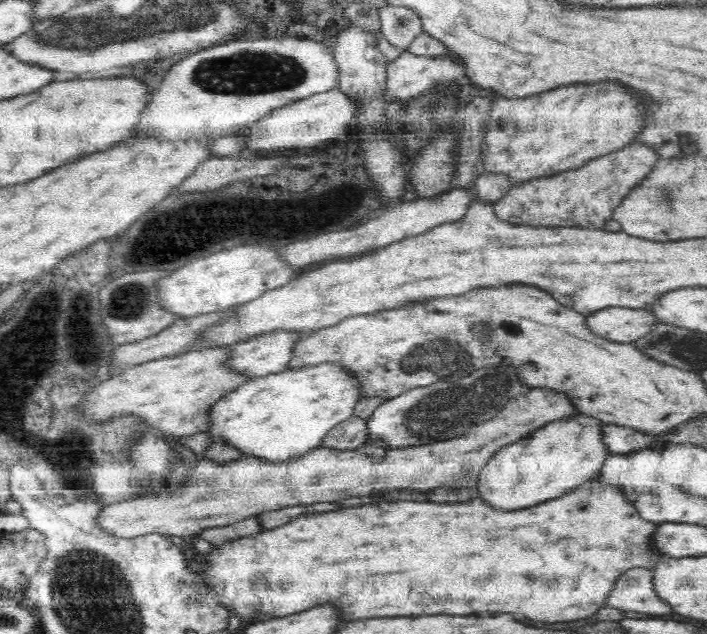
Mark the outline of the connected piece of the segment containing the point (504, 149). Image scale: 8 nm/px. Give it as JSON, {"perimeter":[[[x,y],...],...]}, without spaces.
{"perimeter":[[[610,86],[610,88],[562,88],[562,90],[554,90],[542,95],[516,100],[495,97],[490,105],[486,134],[484,134],[482,144],[480,144],[480,164],[478,165],[480,175],[505,178],[512,187],[520,187],[521,185],[532,183],[533,180],[537,180],[538,178],[550,178],[550,176],[574,171],[590,163],[592,160],[621,150],[633,143],[634,138],[638,136],[638,132],[634,128],[638,128],[638,120],[634,120],[634,104],[630,104],[630,96],[626,96],[626,92],[618,92],[618,88],[614,88],[614,86]]]}

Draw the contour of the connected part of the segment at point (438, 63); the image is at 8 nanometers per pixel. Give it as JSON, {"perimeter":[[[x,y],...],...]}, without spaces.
{"perimeter":[[[405,52],[388,64],[388,99],[396,105],[406,98],[421,96],[427,89],[434,90],[436,86],[459,82],[466,77],[466,59],[462,55],[448,52],[440,56],[417,56]]]}

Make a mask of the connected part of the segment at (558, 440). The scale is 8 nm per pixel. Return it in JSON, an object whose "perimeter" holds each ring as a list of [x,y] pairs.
{"perimeter":[[[578,413],[574,420],[563,420],[546,424],[534,431],[532,435],[520,442],[514,442],[498,452],[495,452],[479,472],[477,491],[479,499],[494,510],[510,512],[510,510],[524,510],[533,508],[550,500],[560,499],[568,495],[572,488],[580,487],[596,478],[599,466],[608,456],[608,452],[599,442],[599,424],[594,418]]]}

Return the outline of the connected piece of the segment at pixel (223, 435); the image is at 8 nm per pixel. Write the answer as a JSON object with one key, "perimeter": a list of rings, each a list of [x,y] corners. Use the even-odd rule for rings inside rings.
{"perimeter":[[[320,364],[296,372],[282,370],[264,378],[247,379],[232,392],[227,392],[220,400],[208,408],[208,421],[205,422],[204,434],[209,446],[223,444],[235,448],[243,456],[255,458],[268,464],[282,464],[302,458],[310,450],[320,447],[324,437],[338,423],[349,420],[354,414],[357,400],[355,382],[335,364]]]}

